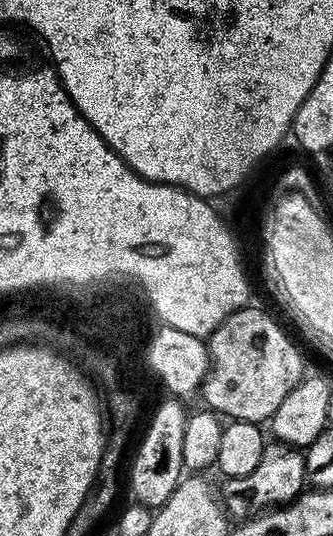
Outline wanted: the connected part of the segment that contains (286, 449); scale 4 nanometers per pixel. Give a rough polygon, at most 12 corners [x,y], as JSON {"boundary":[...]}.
{"boundary":[[267,442],[253,474],[226,481],[225,511],[247,518],[304,491],[307,462]]}

